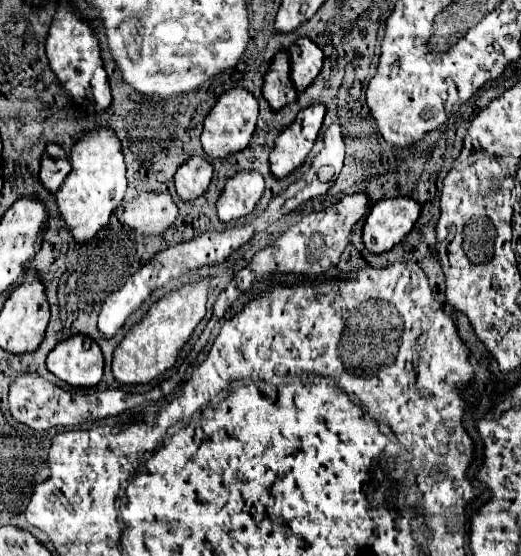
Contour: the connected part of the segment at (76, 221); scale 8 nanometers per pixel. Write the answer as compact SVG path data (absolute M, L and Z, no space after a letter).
M95 128L91 134L87 134L73 146L71 166L73 168L65 182L61 184L55 202L59 206L63 222L71 230L73 240L79 246L83 246L89 240L93 240L97 232L109 226L111 216L115 214L127 190L125 162L117 136L113 136L113 132L107 128Z

